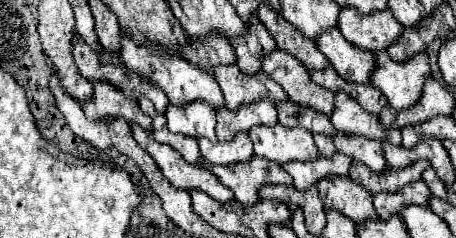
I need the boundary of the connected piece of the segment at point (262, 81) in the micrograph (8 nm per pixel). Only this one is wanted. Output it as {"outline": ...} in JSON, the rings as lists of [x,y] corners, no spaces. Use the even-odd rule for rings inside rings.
{"outline":[[[235,65],[235,67],[215,67],[213,75],[225,95],[225,105],[229,109],[235,109],[243,103],[251,103],[261,97],[269,97],[273,103],[287,99],[285,91],[263,71],[247,75]]]}

